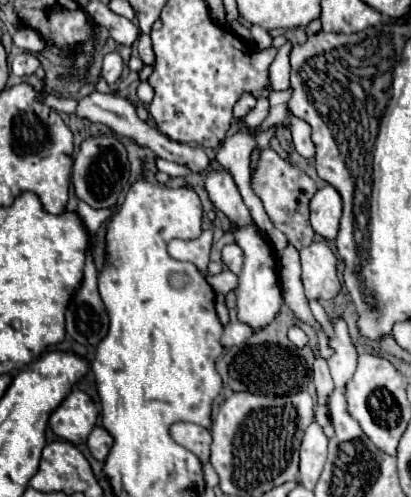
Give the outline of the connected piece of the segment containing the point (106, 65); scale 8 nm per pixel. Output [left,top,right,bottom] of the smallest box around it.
[103,50,123,84]

